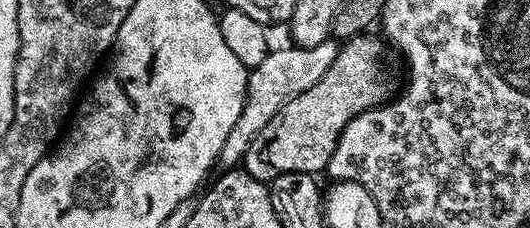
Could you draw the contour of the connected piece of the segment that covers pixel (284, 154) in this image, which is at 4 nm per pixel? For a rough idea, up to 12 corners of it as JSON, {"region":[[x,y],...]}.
{"region":[[347,39],[252,138],[244,171],[321,173],[344,126],[391,99],[387,45]]}

